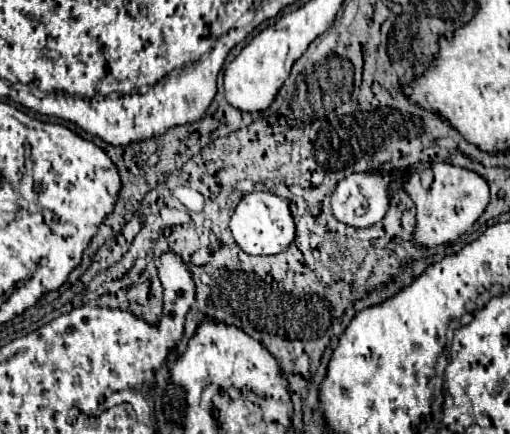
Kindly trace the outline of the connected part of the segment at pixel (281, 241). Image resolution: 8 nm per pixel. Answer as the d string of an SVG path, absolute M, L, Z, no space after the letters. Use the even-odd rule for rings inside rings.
M270 191L244 195L232 215L230 229L236 243L250 255L276 255L288 249L296 239L296 225L290 213L290 201Z

